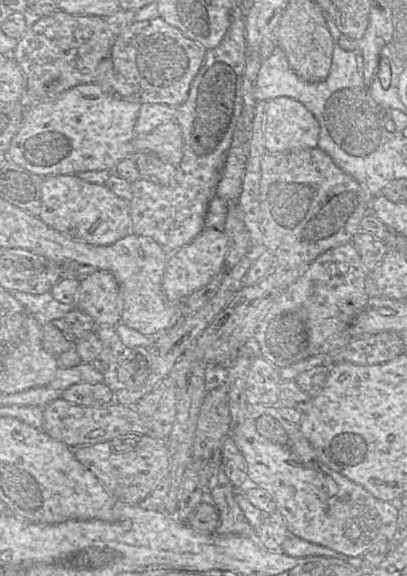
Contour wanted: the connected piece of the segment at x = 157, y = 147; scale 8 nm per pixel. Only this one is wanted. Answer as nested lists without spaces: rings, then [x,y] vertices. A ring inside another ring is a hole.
[[[169,121],[151,132],[136,136],[132,142],[132,154],[147,151],[161,159],[178,165],[182,159],[182,133],[175,121]]]

